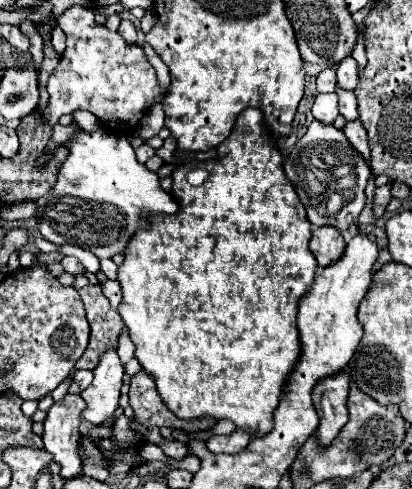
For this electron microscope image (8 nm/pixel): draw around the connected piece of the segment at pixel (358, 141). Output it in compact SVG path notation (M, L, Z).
M355 120L355 122L345 124L343 132L345 132L349 144L353 144L353 148L355 148L357 152L361 152L361 156L365 156L367 162L371 162L371 150L369 150L369 142L367 142L367 132L365 132L365 128L361 126L361 122Z

